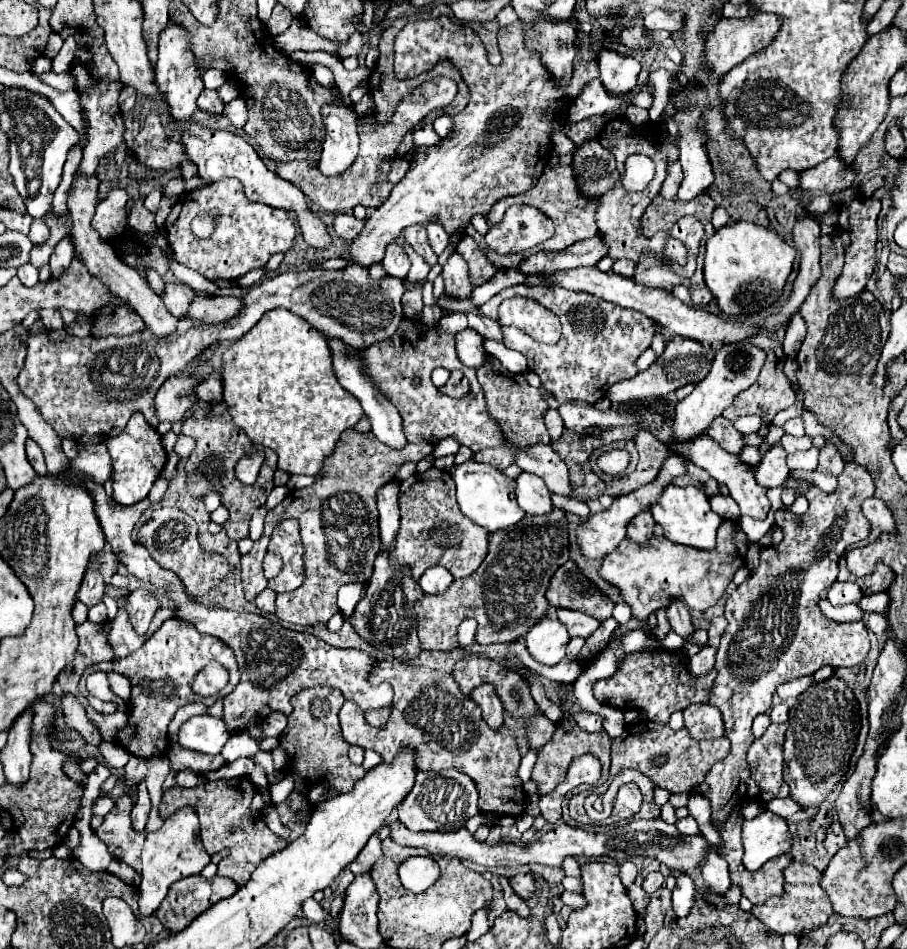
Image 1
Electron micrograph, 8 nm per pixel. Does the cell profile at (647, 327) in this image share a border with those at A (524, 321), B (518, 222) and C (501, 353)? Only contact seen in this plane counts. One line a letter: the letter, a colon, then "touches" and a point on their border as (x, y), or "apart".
A: touches (533, 300)
B: apart
C: touches (517, 351)

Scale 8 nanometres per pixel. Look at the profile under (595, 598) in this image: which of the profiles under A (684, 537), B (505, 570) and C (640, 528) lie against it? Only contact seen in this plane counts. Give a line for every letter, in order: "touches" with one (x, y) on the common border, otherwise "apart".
A: apart
B: touches (549, 581)
C: apart

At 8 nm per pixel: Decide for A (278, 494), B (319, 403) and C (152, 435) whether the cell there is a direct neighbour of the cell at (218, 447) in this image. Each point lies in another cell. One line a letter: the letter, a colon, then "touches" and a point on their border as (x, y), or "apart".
A: touches (268, 495)
B: touches (237, 425)
C: apart

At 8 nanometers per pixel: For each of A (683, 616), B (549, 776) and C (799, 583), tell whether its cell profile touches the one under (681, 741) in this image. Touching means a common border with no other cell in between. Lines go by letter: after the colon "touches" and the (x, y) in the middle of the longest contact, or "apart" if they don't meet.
A: apart
B: touches (611, 756)
C: touches (722, 758)

